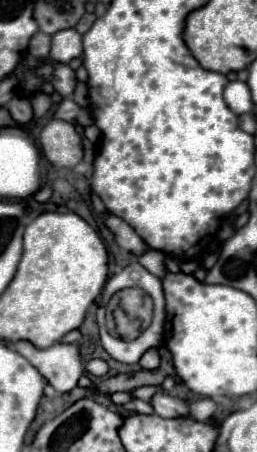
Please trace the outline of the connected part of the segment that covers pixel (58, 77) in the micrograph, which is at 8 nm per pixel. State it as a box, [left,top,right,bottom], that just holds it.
[52,63,76,97]

